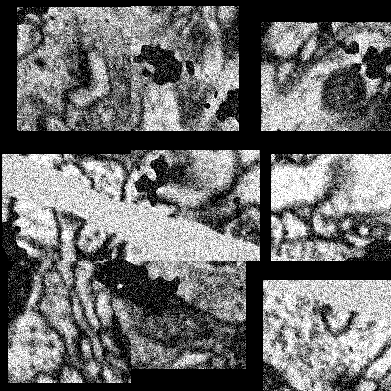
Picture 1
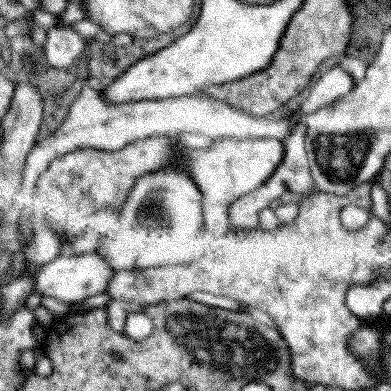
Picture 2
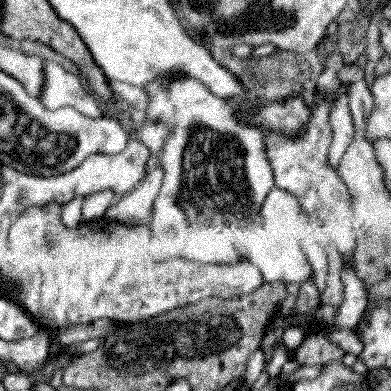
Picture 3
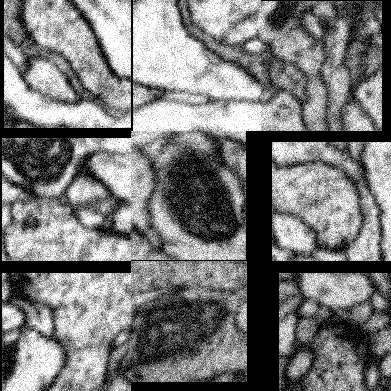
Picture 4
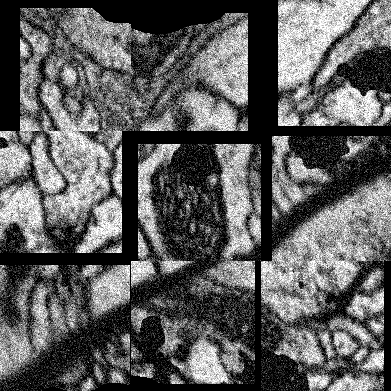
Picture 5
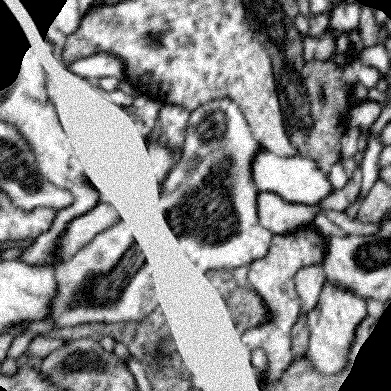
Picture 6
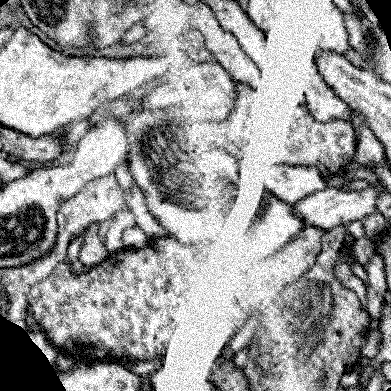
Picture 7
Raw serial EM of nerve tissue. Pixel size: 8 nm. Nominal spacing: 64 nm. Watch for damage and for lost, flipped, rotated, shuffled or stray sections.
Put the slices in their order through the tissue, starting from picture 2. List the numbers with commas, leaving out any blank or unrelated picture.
2, 4, 7, 3, 5, 6, 1

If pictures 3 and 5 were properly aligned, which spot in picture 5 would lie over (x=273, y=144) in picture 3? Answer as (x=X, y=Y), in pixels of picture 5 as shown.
(x=111, y=158)

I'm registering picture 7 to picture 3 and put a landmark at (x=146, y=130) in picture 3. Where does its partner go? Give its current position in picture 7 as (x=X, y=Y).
(x=91, y=158)

